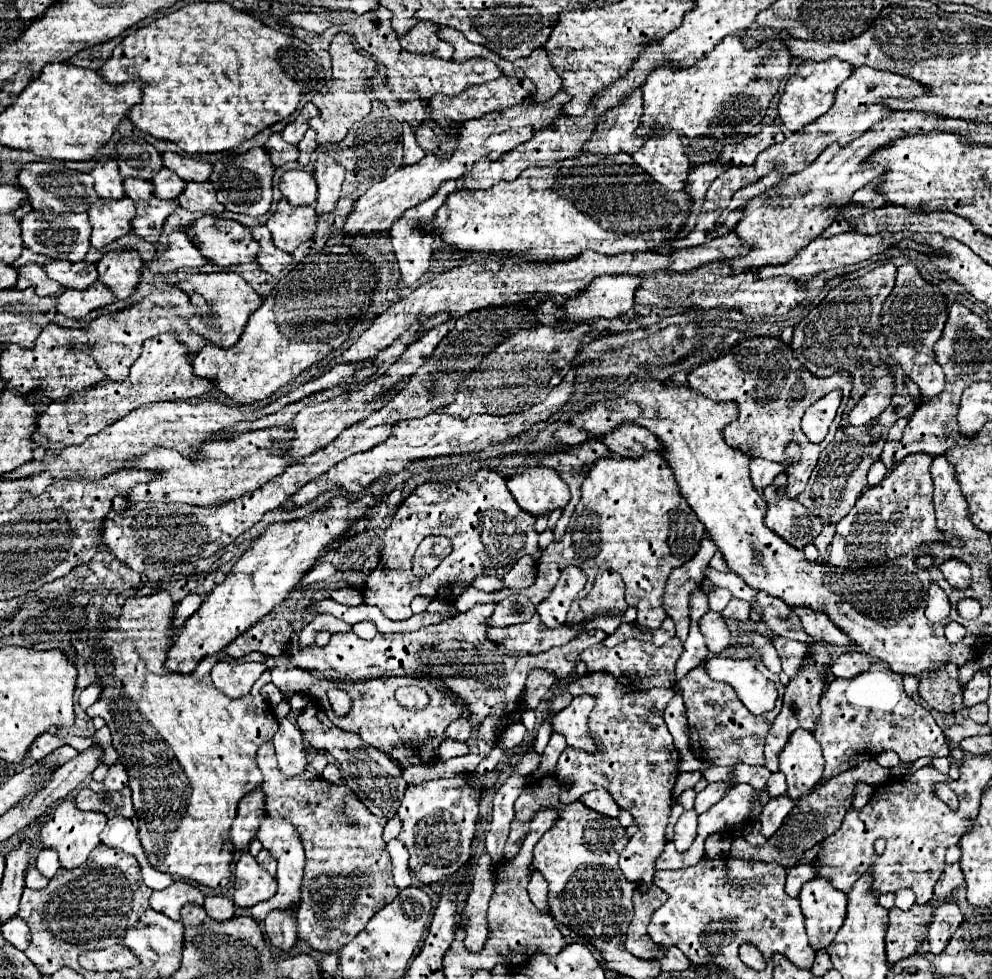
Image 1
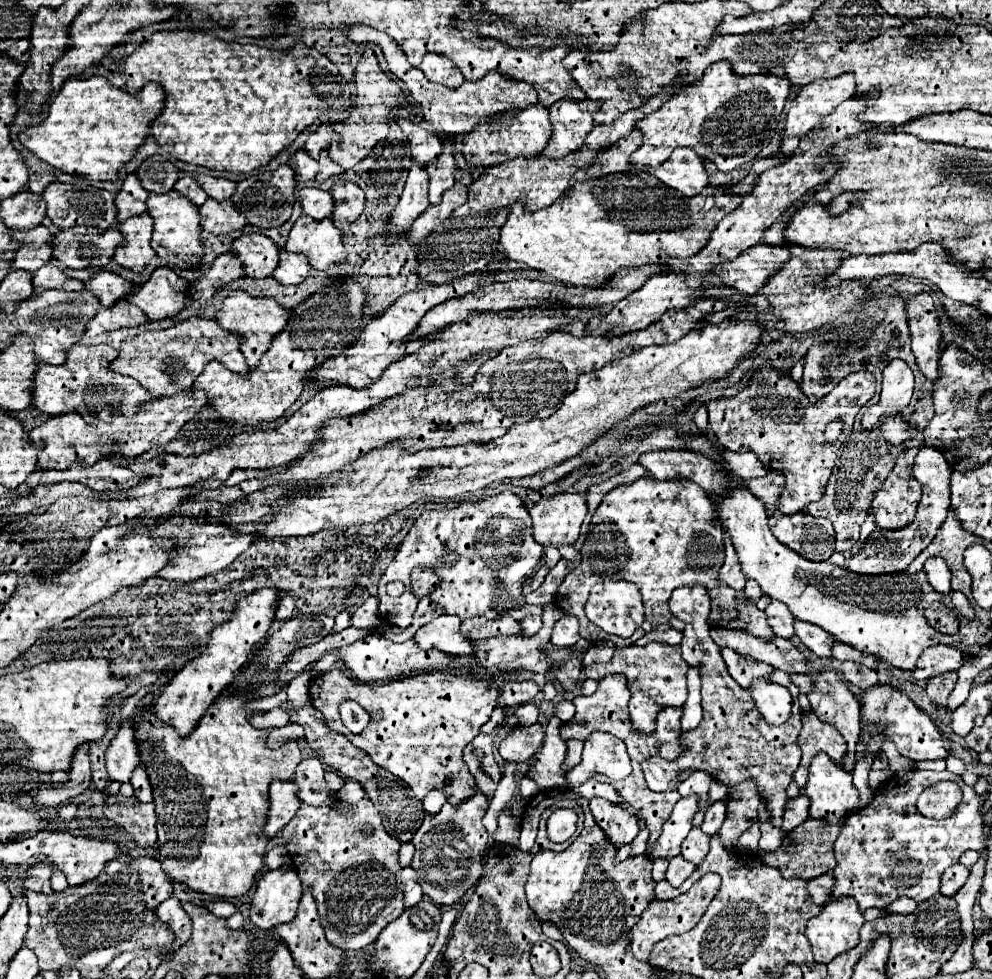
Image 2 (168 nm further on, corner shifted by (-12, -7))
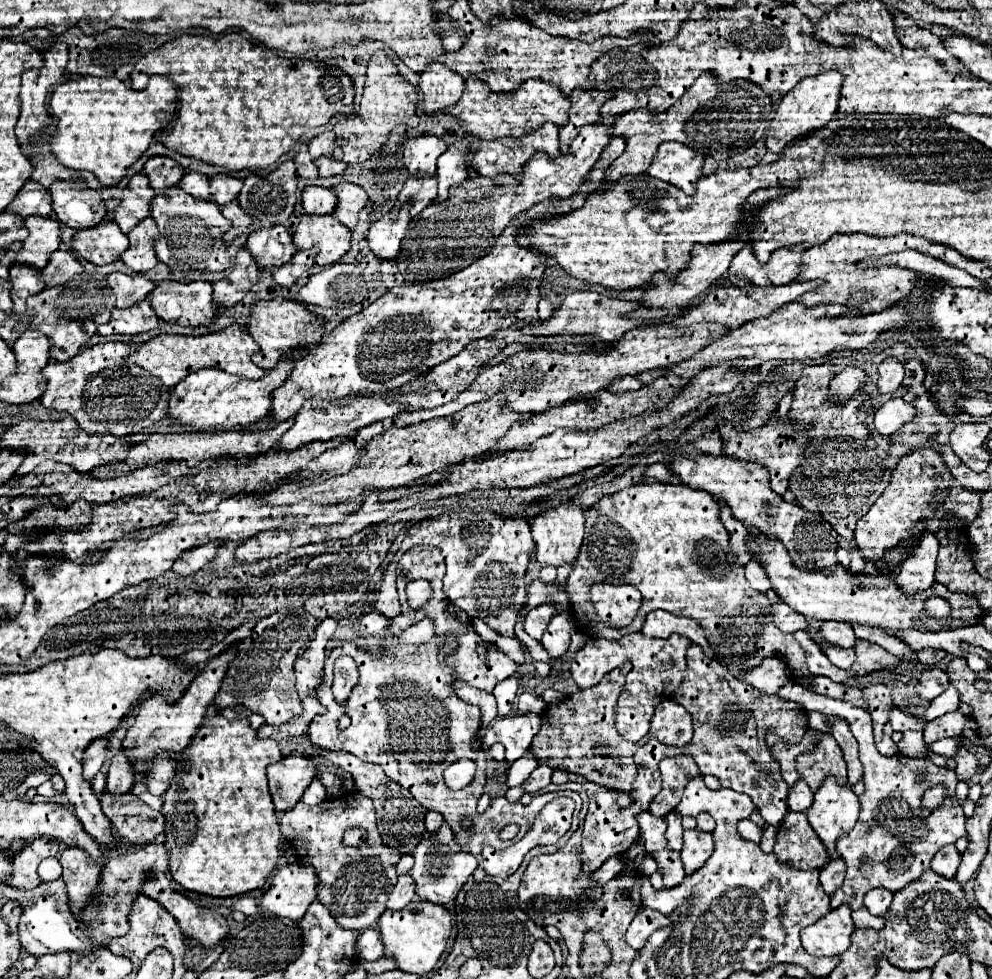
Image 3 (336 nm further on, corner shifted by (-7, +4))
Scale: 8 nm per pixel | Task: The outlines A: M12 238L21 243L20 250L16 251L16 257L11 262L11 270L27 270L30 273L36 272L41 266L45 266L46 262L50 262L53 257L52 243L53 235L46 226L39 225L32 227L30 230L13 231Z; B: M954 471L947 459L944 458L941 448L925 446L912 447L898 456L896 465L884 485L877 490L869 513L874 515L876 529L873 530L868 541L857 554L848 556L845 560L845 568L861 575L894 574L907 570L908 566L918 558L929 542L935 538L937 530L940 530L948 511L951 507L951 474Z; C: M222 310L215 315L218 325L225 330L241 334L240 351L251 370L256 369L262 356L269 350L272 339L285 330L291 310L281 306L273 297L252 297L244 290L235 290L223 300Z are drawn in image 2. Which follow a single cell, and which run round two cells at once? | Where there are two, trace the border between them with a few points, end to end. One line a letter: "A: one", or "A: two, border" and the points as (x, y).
A: one
B: two, border (919, 449), (911, 471), (920, 484), (922, 493), (912, 520), (900, 529), (877, 529)
C: one

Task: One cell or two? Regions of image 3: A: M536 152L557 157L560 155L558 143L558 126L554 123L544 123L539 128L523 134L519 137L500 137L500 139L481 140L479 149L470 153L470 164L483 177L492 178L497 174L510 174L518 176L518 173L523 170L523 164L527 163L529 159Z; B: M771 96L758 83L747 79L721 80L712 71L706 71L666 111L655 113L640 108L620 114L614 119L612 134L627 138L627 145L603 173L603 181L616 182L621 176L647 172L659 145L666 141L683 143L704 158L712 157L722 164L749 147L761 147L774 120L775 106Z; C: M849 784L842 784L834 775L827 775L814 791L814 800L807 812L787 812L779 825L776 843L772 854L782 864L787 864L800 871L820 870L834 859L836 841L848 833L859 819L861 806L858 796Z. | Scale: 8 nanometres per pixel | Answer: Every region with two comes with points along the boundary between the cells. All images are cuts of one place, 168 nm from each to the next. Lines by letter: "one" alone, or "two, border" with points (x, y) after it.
A: one
B: one
C: two, border (806, 812), (807, 822), (826, 847), (830, 858)

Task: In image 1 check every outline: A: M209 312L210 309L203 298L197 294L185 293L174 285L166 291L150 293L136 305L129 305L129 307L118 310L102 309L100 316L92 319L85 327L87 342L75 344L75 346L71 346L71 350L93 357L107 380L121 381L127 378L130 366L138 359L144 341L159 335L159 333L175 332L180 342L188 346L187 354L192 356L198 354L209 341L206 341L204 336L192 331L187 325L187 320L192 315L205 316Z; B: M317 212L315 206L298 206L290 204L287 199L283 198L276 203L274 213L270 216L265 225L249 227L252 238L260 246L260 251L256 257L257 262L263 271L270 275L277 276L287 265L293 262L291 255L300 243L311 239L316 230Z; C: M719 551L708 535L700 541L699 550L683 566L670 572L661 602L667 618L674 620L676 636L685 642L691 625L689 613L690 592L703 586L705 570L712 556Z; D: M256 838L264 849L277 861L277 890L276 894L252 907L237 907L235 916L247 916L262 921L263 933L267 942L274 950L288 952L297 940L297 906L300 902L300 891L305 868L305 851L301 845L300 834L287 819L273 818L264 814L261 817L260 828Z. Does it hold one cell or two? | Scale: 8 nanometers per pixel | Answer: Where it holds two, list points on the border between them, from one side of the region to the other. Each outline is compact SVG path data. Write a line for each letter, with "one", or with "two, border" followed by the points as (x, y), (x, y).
A: one
B: two, border (266, 224), (265, 226), (269, 231), (272, 241), (290, 254)
C: one
D: two, border (296, 906), (291, 904), (284, 908), (274, 908), (261, 920)

